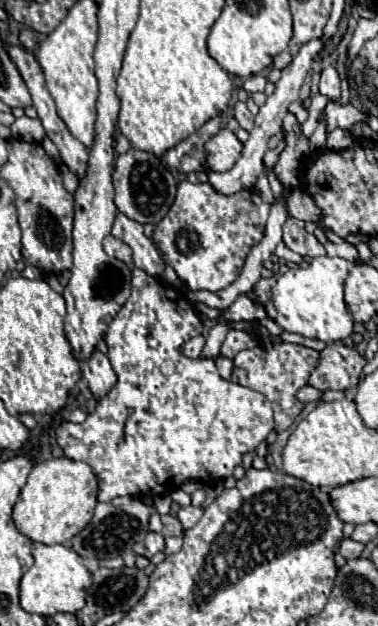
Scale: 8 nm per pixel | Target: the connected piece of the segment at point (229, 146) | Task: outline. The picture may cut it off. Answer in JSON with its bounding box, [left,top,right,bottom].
[205,129,243,171]

